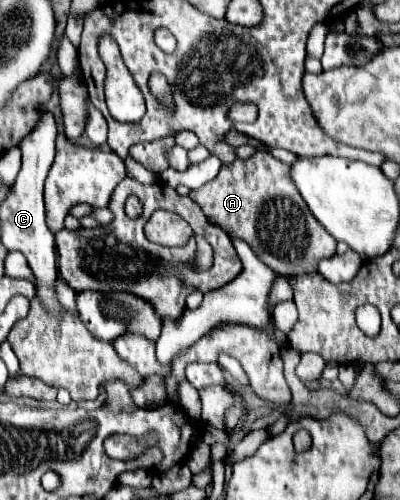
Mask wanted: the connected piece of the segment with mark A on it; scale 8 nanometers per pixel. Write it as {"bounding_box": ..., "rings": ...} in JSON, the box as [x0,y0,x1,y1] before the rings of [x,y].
{"bounding_box":[188,151,336,275],"rings":[[[256,151],[250,159],[242,161],[236,159],[232,165],[222,165],[218,177],[212,183],[202,185],[200,189],[191,190],[188,197],[200,205],[204,215],[218,223],[224,231],[228,231],[232,237],[246,241],[256,255],[262,255],[260,261],[270,265],[280,275],[304,275],[304,273],[316,273],[318,263],[322,259],[336,255],[336,241],[332,235],[328,235],[318,221],[314,221],[308,205],[300,197],[298,189],[292,181],[288,181],[290,165],[274,159],[266,151]]]}

